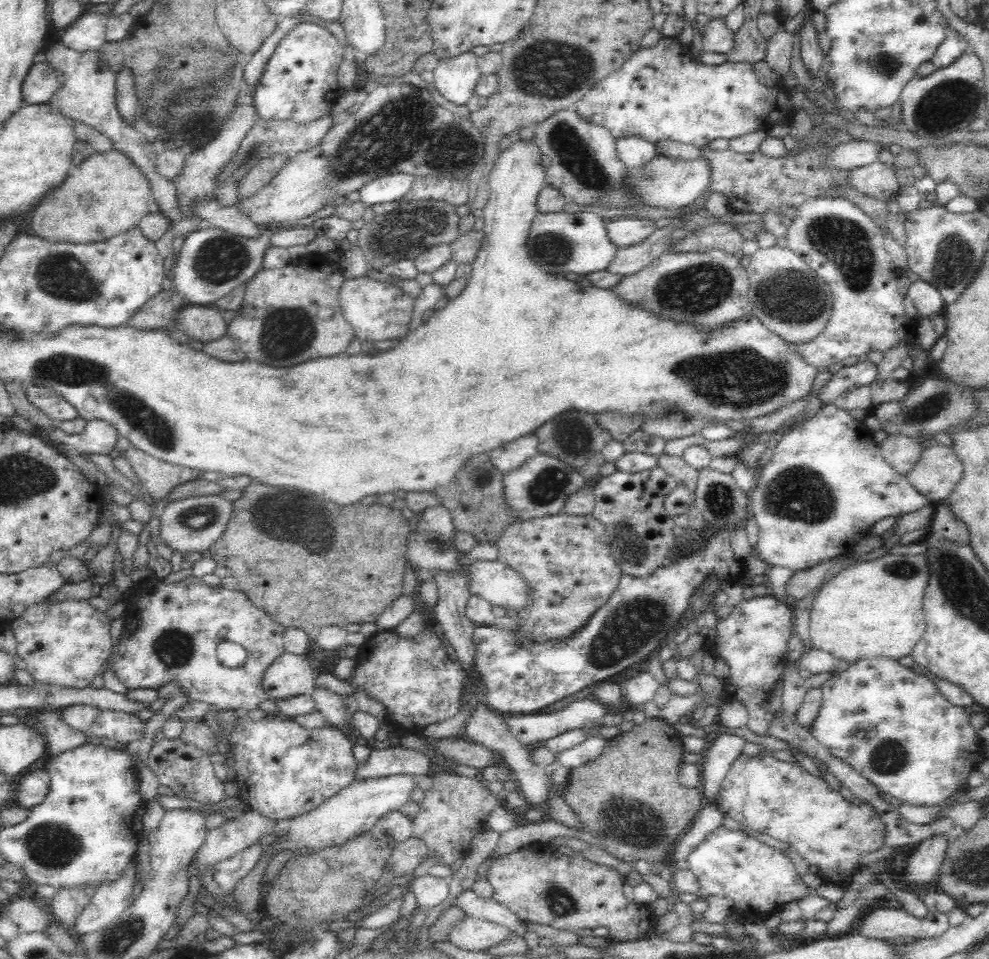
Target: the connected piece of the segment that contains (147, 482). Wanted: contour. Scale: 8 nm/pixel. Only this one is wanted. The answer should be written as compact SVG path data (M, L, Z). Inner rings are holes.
M132 446L124 453L125 458L136 473L136 477L138 477L140 486L144 487L154 498L160 500L164 500L164 496L170 493L172 488L195 480L203 474L198 470L179 467L155 459Z

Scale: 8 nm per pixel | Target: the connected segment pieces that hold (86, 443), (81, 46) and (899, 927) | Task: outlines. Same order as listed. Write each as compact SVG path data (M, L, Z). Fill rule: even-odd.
M89 420L80 434L68 434L57 426L47 430L49 436L78 450L80 453L110 454L118 442L118 431L104 420Z
M84 12L61 33L60 42L78 52L97 51L107 41L107 20L108 15Z
M878 908L868 912L858 930L868 938L889 941L900 937L925 939L939 937L950 928L947 914L928 913L923 918L900 908Z

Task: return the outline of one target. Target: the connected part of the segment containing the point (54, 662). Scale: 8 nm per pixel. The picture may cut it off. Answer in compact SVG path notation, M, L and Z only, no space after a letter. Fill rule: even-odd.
M46 596L38 604L30 604L16 620L13 620L8 628L12 631L16 639L16 656L24 661L24 669L30 673L35 682L60 686L61 688L88 688L93 685L96 676L100 675L104 660L110 658L112 652L112 640L110 639L110 624L113 618L107 614L96 610L89 599L57 600Z

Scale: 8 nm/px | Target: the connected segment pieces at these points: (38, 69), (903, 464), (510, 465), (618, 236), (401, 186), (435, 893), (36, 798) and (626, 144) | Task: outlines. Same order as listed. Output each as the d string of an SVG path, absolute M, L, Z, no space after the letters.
M32 64L23 80L22 98L25 104L48 103L58 87L58 75L50 64Z
M903 434L888 435L880 444L880 452L894 471L906 475L918 462L924 445L916 438Z
M535 432L521 436L504 446L488 452L490 464L498 469L501 474L510 474L510 471L515 471L526 460L539 453L537 446L538 437Z
M626 216L607 220L605 226L609 240L617 248L640 244L658 230L654 220Z
M394 172L371 180L360 189L360 201L372 207L394 201L401 201L412 188L415 176Z
M430 874L415 877L411 890L416 897L417 906L426 907L434 912L449 902L450 879L438 878Z
M38 764L14 780L18 790L18 804L30 810L46 798L49 788L49 772L44 764Z
M622 137L615 141L618 158L628 169L646 166L658 155L655 144L640 137Z

